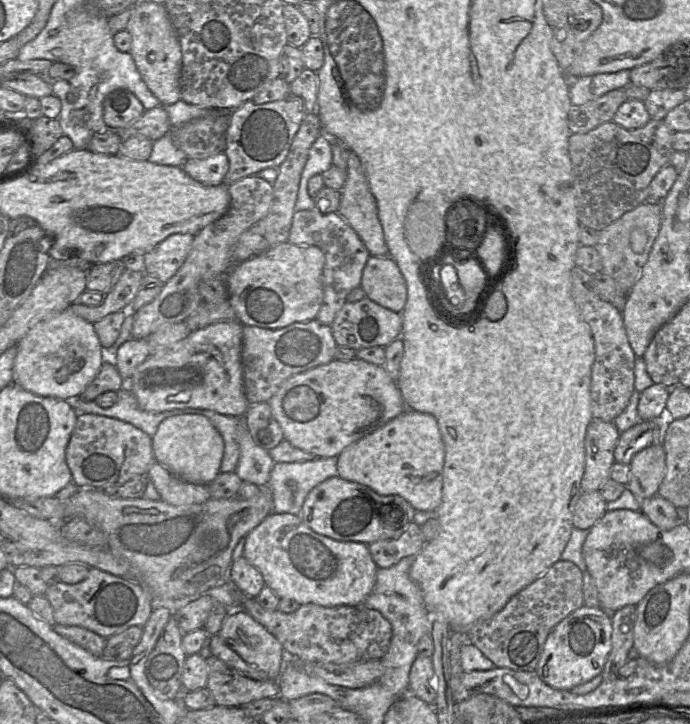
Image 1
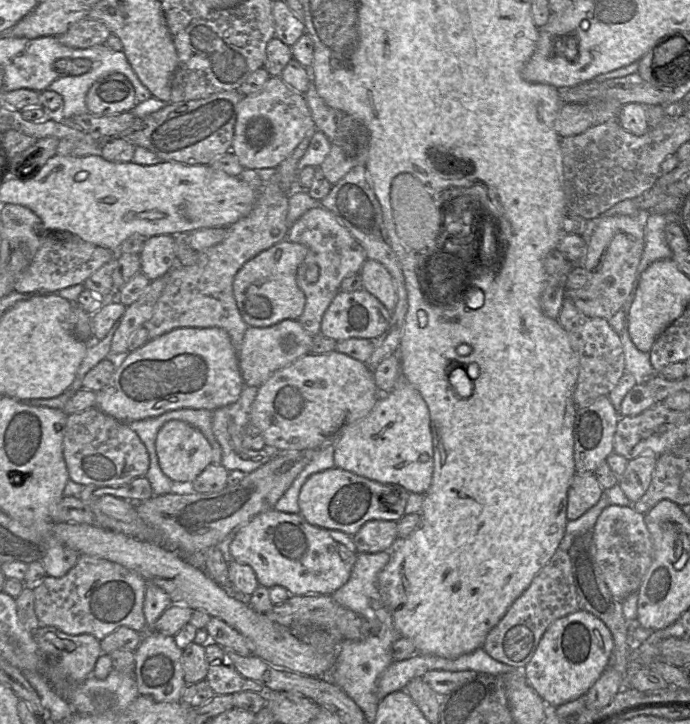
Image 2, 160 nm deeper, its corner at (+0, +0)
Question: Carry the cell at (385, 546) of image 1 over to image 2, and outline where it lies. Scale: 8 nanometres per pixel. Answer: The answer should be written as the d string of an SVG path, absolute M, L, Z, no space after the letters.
M369 520L351 537L358 553L386 552L398 539L397 522Z

